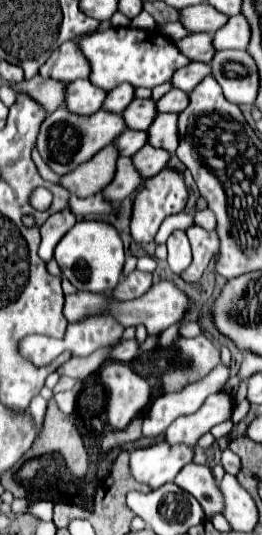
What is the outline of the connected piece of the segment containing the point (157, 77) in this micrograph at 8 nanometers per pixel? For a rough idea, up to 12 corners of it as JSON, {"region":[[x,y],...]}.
{"region":[[157,29],[79,39],[89,81],[153,89],[191,63]]}

